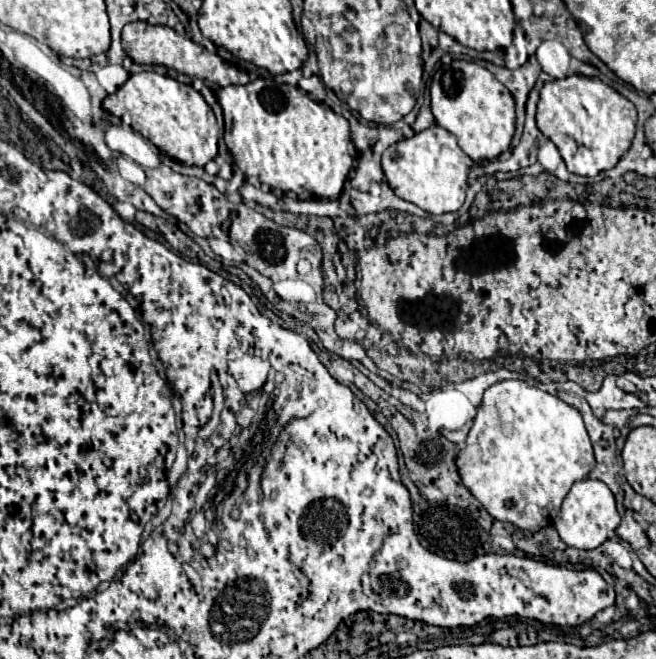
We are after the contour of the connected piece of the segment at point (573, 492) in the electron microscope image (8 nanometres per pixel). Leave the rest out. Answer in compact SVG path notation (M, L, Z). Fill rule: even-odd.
M585 478L581 482L575 482L569 490L569 494L563 500L561 512L555 518L555 528L561 536L561 540L567 546L573 548L583 548L583 550L591 550L601 546L619 526L619 514L615 508L615 498L613 492L609 490L609 486L601 480L591 480Z

